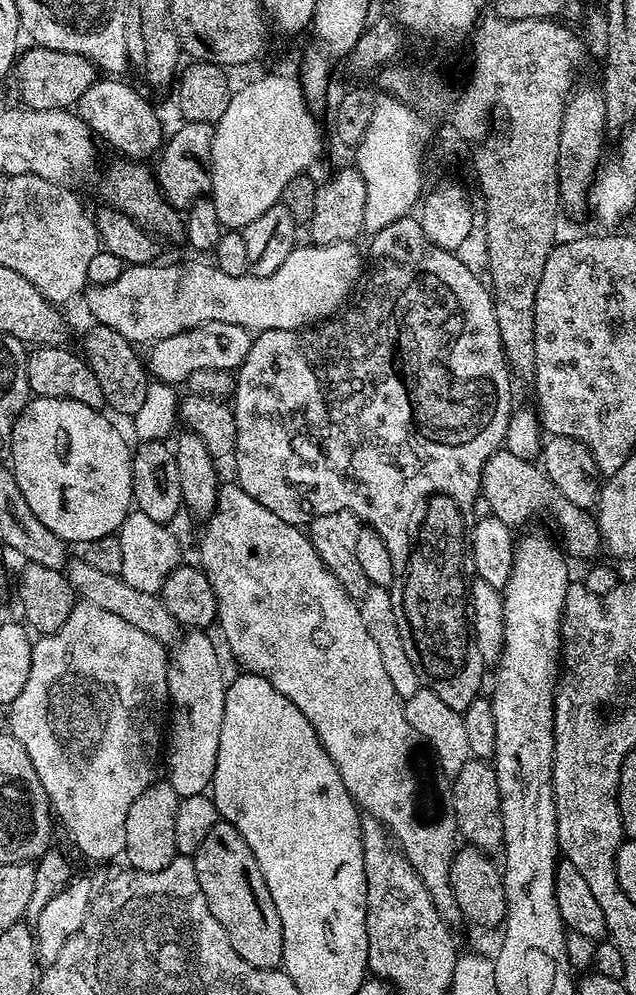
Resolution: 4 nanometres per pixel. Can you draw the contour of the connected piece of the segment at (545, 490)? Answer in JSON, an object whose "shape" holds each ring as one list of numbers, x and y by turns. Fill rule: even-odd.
{"shape":[[506,446,486,458,486,466,482,466,480,496,488,503,490,515,498,518,498,522,506,522,506,526,513,530,519,529,519,524,526,523,539,508,552,508,558,504,556,488,543,467,532,460,518,458,518,454,510,454]]}

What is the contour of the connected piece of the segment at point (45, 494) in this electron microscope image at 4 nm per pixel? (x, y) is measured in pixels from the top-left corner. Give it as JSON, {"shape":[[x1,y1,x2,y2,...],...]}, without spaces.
{"shape":[[62,398,29,399,12,427,12,461,10,467,18,486,26,498,30,510,38,514,38,522,46,530,54,530,58,538,72,546,94,542,94,538,106,538,119,533,122,522,133,511,132,454,124,436,104,417,103,411,82,406,82,402]]}

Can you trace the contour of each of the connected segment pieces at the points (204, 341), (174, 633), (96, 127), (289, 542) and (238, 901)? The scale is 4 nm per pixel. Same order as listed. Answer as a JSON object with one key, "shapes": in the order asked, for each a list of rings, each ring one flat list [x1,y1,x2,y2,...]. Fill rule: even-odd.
{"shapes":[[[206,322,197,328,162,338,151,345,146,367,157,381,173,386,183,385,198,370,226,370,232,372,250,354,254,336,247,328,230,322]],[[83,558,69,559,66,575,70,586,83,603,99,606,101,610,110,610,110,614,118,614,118,618,130,622,130,626,143,630,144,633,150,634,150,638,162,642,165,646,175,644,181,635,182,625,176,621,174,614,170,614,170,610,166,610,159,595,134,590,134,586,128,585,121,576,99,571]],[[98,78,82,94,82,98,74,105,74,111,79,116,80,121,92,131,93,137,105,140,112,148,117,148,120,152,125,152,127,159,132,162,147,161,147,156,155,157,161,151,162,145,166,139,164,124,160,121,160,116,156,113,156,108,139,92,136,88,131,88,124,78]],[[235,482,221,483,216,509,203,528,198,564,213,587,218,627,233,658,245,673,266,678,278,694,286,694,306,714,306,722,314,726,326,754,338,766,352,799,390,830,400,851,422,878,422,886,426,886,440,917,450,926,461,923,458,898,454,898,450,886,450,866,458,847,452,786,428,745,406,722,404,700,386,675,382,654,362,622,359,603,346,594,297,525,270,514,262,502,254,502]],[[218,823,210,834,206,834,194,859,198,882,202,886,202,894,206,894,210,914,214,914,222,930,226,930,230,946,234,946,234,950,238,950,240,957,250,962,250,966,280,968,284,958,282,918,278,918,278,906,274,906,274,898,270,898,266,878,262,878,258,858,254,858,254,850,246,846,246,838,238,834,234,825]]]}

